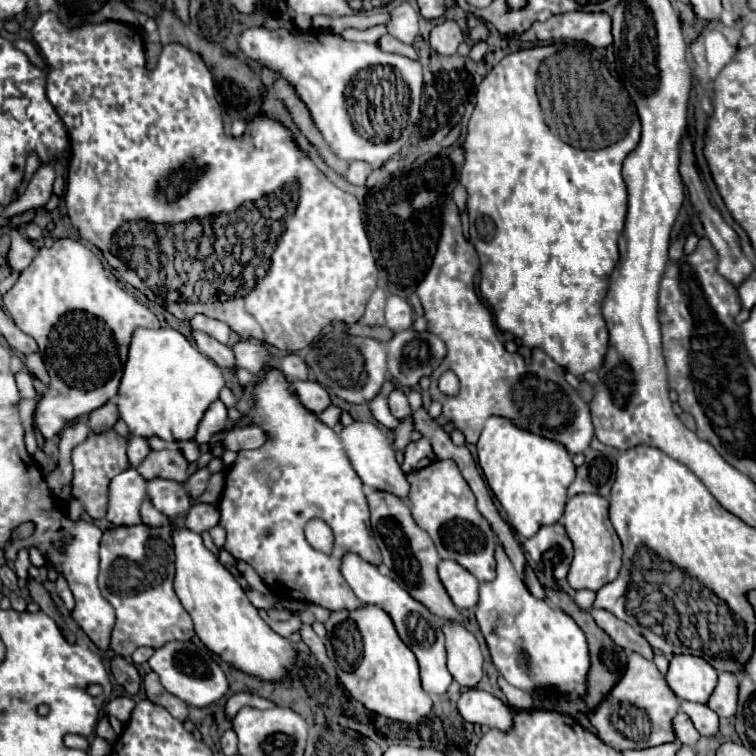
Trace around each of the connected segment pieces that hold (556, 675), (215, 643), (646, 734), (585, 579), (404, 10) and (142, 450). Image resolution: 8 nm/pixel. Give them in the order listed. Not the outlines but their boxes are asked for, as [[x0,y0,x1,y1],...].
[[475,543,589,699],[173,527,297,681],[587,653,679,753],[563,493,621,591],[385,3,419,43],[127,435,151,467]]

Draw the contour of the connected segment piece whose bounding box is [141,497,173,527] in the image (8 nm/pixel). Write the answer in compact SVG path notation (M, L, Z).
M143 499L141 503L141 519L145 525L149 527L159 527L159 525L165 525L165 523L173 523L171 519L167 519L163 513L159 513L153 505L151 505L151 499Z

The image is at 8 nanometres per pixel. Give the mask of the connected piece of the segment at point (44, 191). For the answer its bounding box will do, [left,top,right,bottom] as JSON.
[3,165,55,217]

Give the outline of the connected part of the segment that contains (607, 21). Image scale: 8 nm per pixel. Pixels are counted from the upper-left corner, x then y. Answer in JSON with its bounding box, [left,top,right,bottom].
[519,11,613,47]

